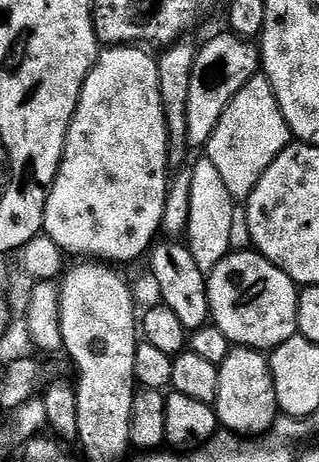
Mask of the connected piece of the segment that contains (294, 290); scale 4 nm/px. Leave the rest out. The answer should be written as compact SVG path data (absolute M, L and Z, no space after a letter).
M249 250L229 253L208 272L210 317L213 326L218 326L219 333L231 339L231 344L269 353L298 334L299 288L257 250Z

